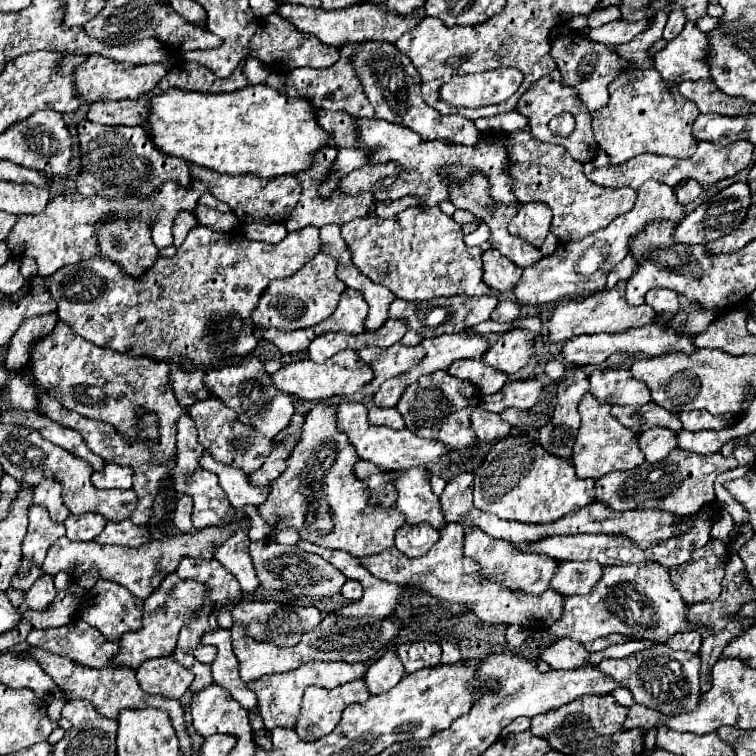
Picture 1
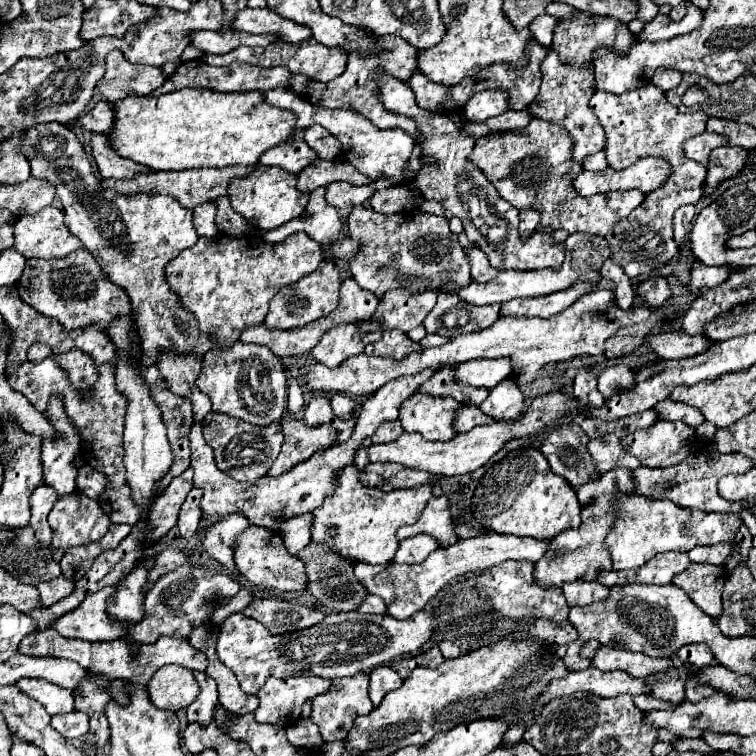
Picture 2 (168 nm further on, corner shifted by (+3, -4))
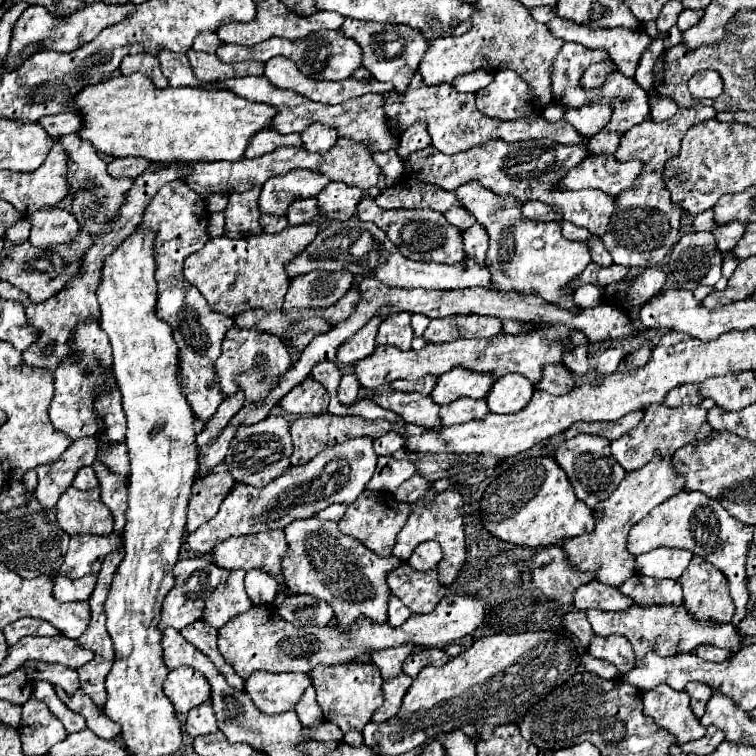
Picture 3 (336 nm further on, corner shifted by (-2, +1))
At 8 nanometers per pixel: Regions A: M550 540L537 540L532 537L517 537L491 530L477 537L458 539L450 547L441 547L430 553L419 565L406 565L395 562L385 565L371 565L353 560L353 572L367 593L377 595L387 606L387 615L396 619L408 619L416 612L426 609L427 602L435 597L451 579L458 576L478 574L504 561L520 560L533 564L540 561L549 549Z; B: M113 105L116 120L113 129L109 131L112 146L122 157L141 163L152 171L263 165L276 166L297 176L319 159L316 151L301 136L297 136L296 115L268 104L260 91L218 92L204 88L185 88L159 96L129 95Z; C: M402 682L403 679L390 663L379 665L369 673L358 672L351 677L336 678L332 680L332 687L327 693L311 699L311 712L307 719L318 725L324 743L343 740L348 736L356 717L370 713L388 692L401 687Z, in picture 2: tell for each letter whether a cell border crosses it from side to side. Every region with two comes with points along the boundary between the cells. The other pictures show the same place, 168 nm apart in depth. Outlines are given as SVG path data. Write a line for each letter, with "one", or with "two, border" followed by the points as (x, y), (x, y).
A: one
B: two, border (296, 136), (285, 143), (266, 150), (259, 157), (259, 164)
C: two, border (368, 673), (368, 696), (374, 707)

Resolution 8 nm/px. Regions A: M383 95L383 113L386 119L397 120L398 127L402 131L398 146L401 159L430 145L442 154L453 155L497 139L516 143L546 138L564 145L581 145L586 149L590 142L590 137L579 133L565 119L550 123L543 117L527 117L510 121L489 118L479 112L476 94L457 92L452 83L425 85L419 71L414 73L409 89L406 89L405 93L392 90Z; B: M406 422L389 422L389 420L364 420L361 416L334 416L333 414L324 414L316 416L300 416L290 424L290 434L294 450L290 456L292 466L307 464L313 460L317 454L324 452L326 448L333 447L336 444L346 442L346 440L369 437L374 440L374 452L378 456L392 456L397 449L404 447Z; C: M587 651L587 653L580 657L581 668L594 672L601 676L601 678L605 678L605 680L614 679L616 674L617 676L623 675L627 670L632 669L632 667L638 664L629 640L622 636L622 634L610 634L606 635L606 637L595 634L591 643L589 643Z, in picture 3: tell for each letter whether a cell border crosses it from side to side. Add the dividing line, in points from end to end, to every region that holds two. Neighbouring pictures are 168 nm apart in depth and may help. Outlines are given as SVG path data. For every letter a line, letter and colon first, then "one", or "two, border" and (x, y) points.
A: two, border (402, 131), (414, 122), (421, 121), (425, 124), (428, 139), (432, 144)
B: two, border (402, 437), (396, 431), (388, 431), (377, 437), (374, 441)
C: two, border (587, 653), (595, 658), (608, 661), (614, 667), (616, 673)

